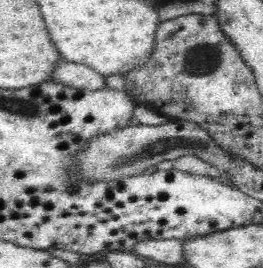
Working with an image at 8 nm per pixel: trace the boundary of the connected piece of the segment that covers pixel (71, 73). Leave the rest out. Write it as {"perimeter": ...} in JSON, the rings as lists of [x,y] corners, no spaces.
{"perimeter":[[[59,63],[51,72],[50,81],[91,91],[107,88],[105,76],[79,63]]]}

